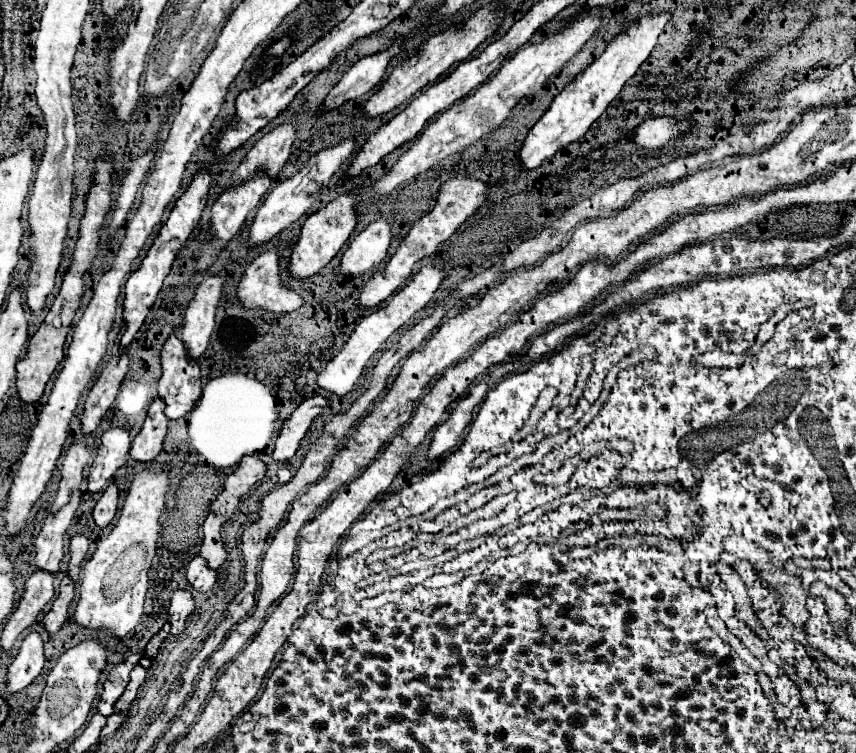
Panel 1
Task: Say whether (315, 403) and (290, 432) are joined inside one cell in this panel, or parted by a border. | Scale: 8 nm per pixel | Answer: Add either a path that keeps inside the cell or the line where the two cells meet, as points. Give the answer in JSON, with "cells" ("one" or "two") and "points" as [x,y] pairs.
{"cells":"one","points":[[307,405]]}

